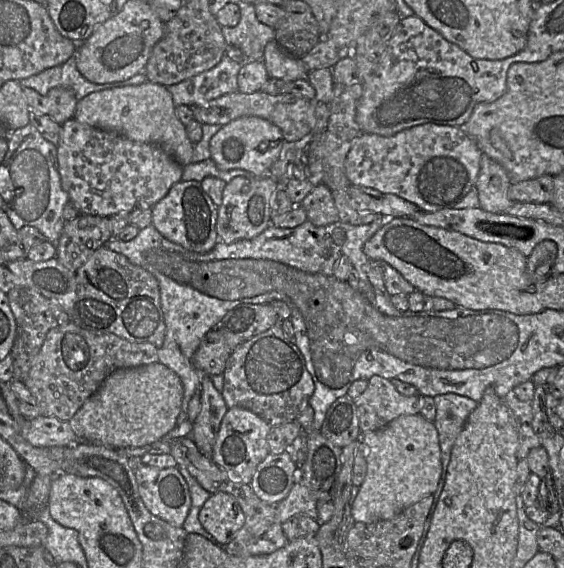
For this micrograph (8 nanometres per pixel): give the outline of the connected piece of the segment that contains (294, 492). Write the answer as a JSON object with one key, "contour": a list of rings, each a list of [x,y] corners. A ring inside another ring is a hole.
{"contour":[[[296,481],[288,495],[276,504],[276,513],[281,523],[295,515],[306,515],[317,520],[316,494],[302,482]]]}

